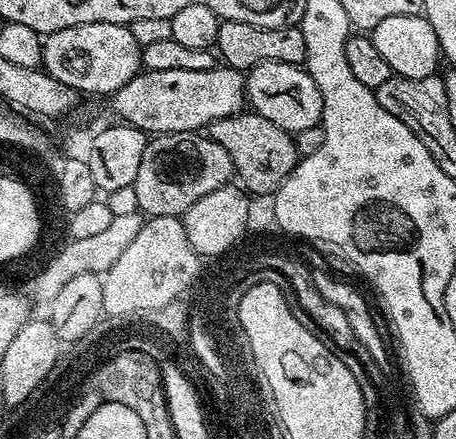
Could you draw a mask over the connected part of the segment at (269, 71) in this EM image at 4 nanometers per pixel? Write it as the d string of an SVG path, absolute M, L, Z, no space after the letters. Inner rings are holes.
M262 62L246 72L246 100L251 111L293 134L320 124L324 119L324 99L310 74L299 64Z

